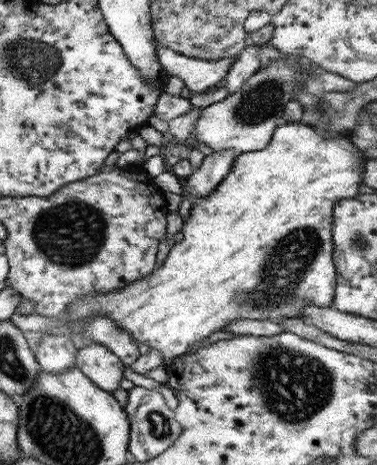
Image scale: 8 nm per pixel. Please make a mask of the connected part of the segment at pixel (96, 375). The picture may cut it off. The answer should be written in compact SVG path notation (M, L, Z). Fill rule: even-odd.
M87 343L77 349L76 364L95 384L113 392L123 378L123 361L99 343Z

